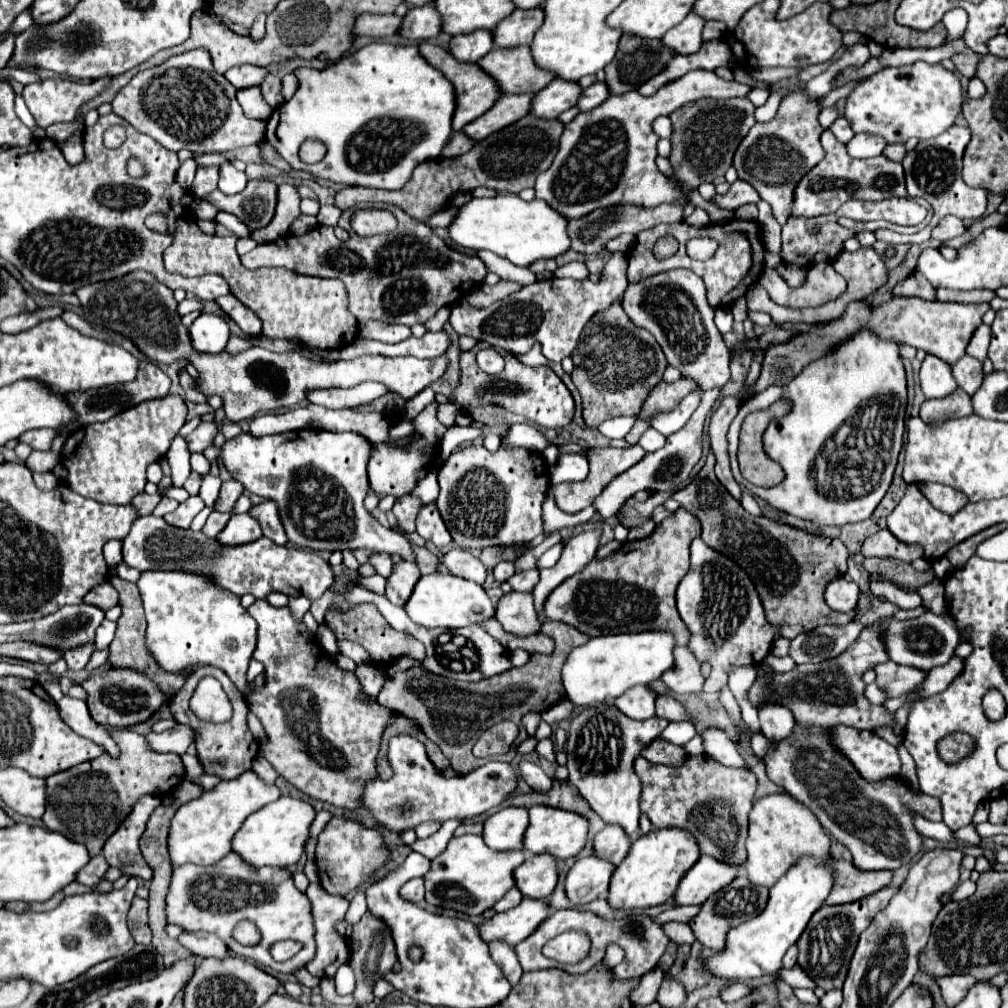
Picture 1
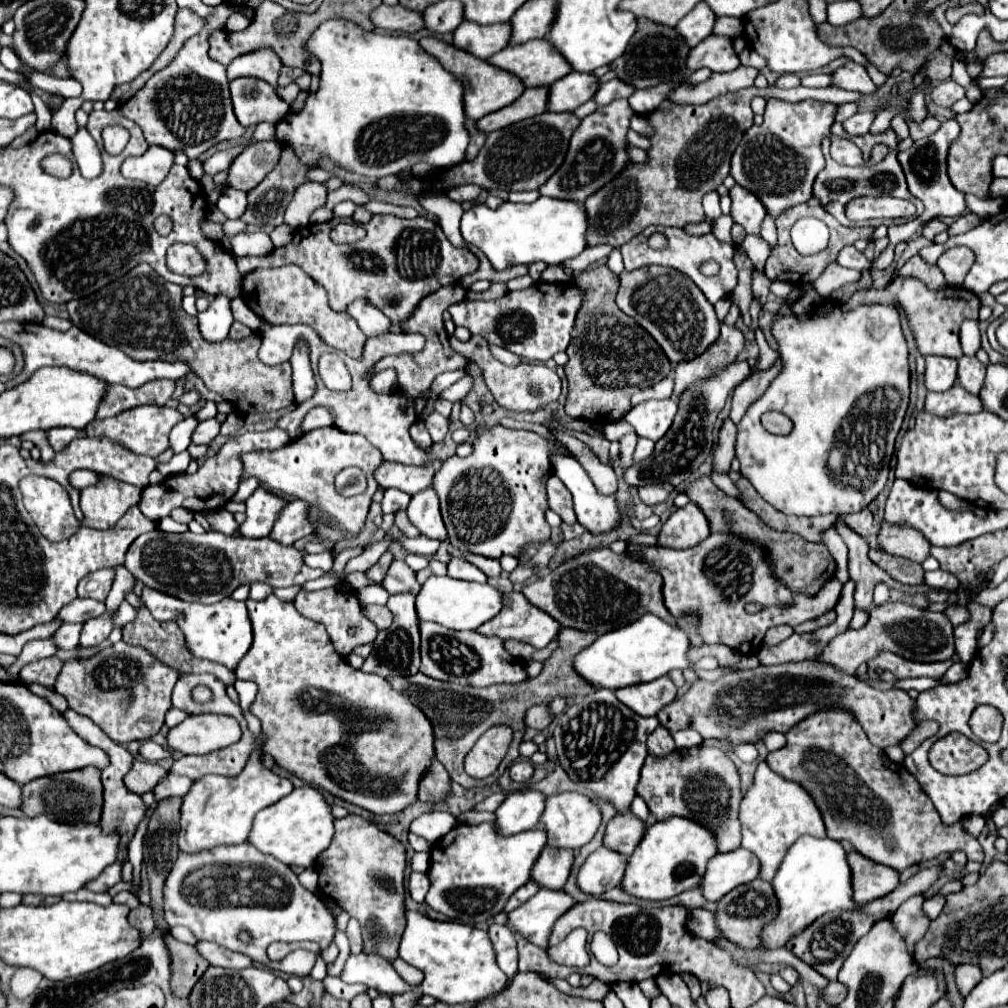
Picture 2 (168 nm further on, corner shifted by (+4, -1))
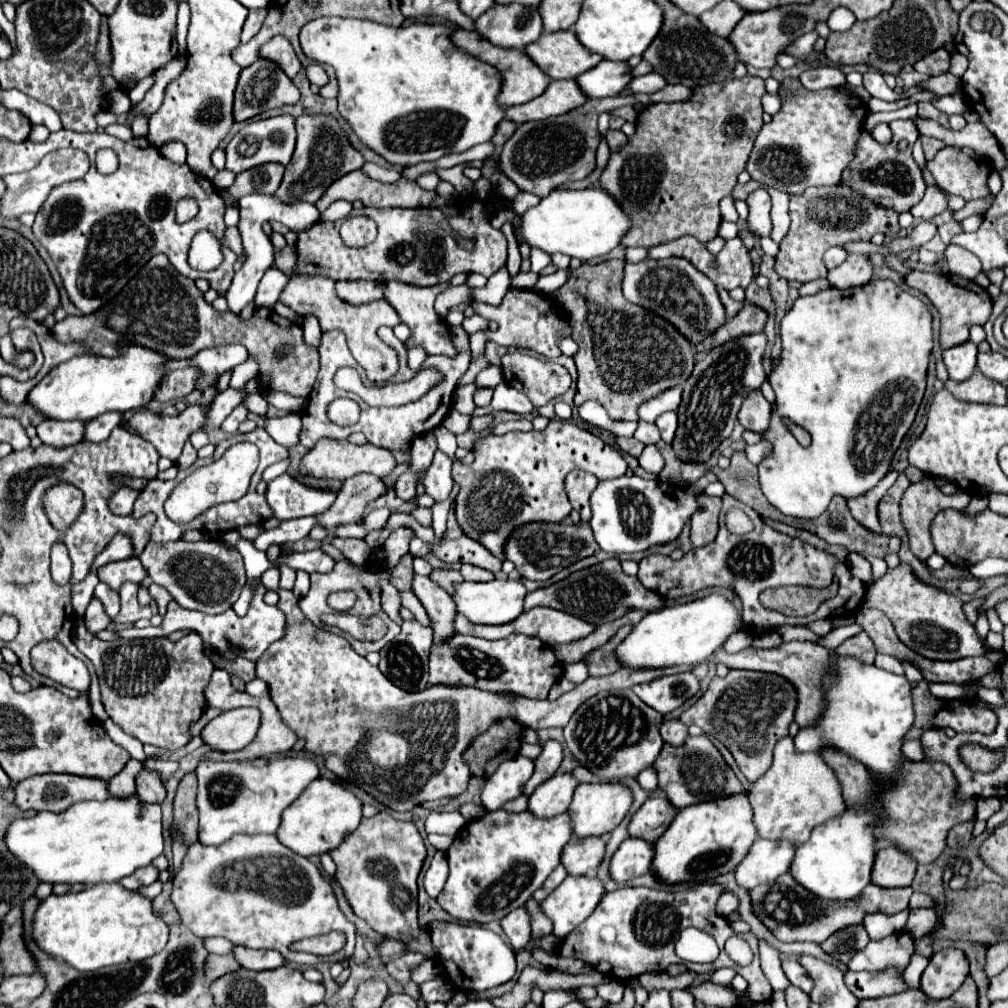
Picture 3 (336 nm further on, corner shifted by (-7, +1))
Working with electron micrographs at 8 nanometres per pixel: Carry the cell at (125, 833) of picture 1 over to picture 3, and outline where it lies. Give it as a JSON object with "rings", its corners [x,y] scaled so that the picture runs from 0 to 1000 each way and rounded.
{"rings":[[[130,753],[124,763],[120,767],[116,767],[110,775],[108,775],[108,787],[114,791],[126,791],[134,787],[134,771],[136,767],[142,763],[140,755]]]}

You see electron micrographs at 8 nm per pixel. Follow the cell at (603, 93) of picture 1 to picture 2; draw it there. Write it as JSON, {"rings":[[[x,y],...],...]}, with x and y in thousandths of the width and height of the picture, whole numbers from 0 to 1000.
{"rings":[[[607,78],[607,80],[597,82],[597,84],[593,86],[593,90],[589,92],[589,100],[597,106],[597,104],[603,104],[605,100],[615,98],[615,96],[625,96],[627,90],[629,90],[629,88],[627,88],[625,84],[617,82],[615,78]]]}

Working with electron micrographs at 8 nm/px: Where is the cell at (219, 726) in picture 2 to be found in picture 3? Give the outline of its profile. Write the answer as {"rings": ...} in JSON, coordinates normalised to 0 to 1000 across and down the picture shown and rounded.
{"rings":[[[253,701],[229,703],[213,711],[201,725],[199,733],[215,745],[237,745],[245,741],[259,721],[259,707]]]}

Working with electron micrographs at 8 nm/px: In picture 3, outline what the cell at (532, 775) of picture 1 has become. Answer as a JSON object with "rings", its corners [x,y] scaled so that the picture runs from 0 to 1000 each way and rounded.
{"rings":[[[507,753],[505,757],[497,757],[493,765],[481,773],[477,785],[477,799],[483,805],[495,805],[503,795],[515,791],[519,785],[517,781],[529,769],[529,755],[527,753]]]}

